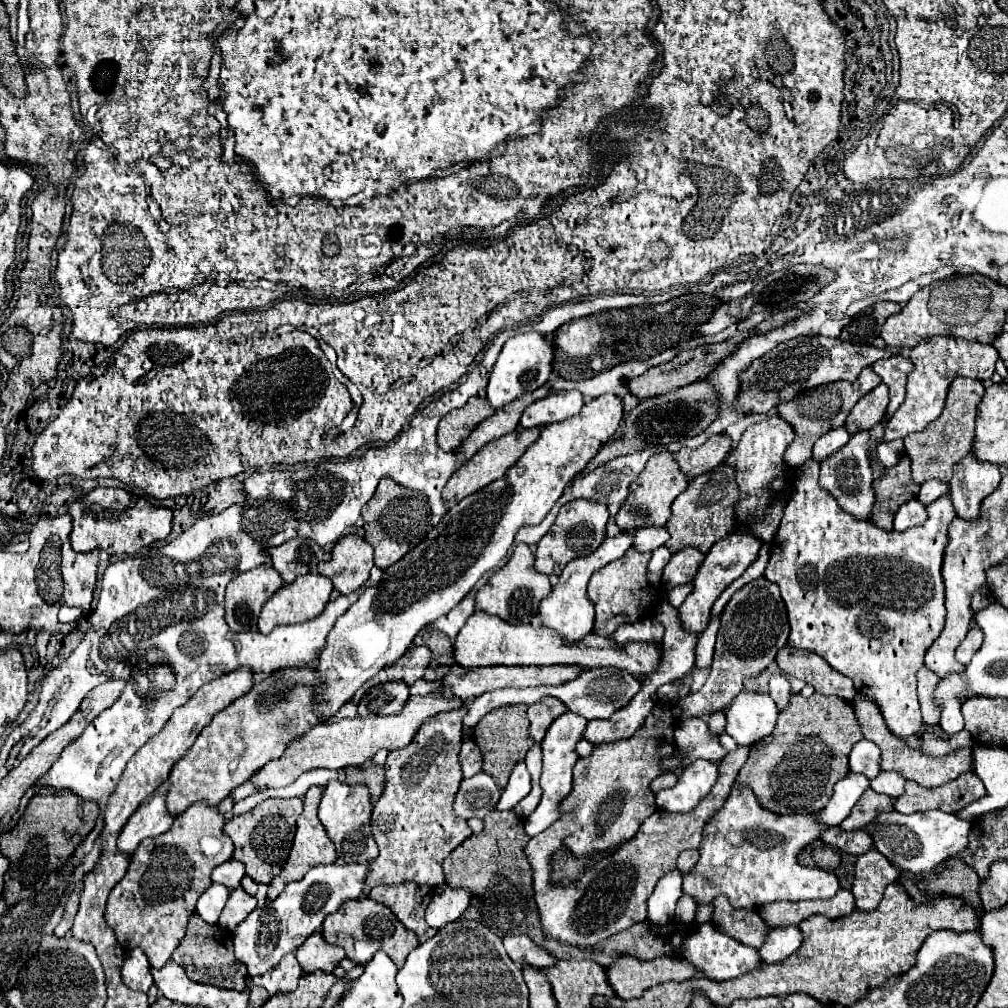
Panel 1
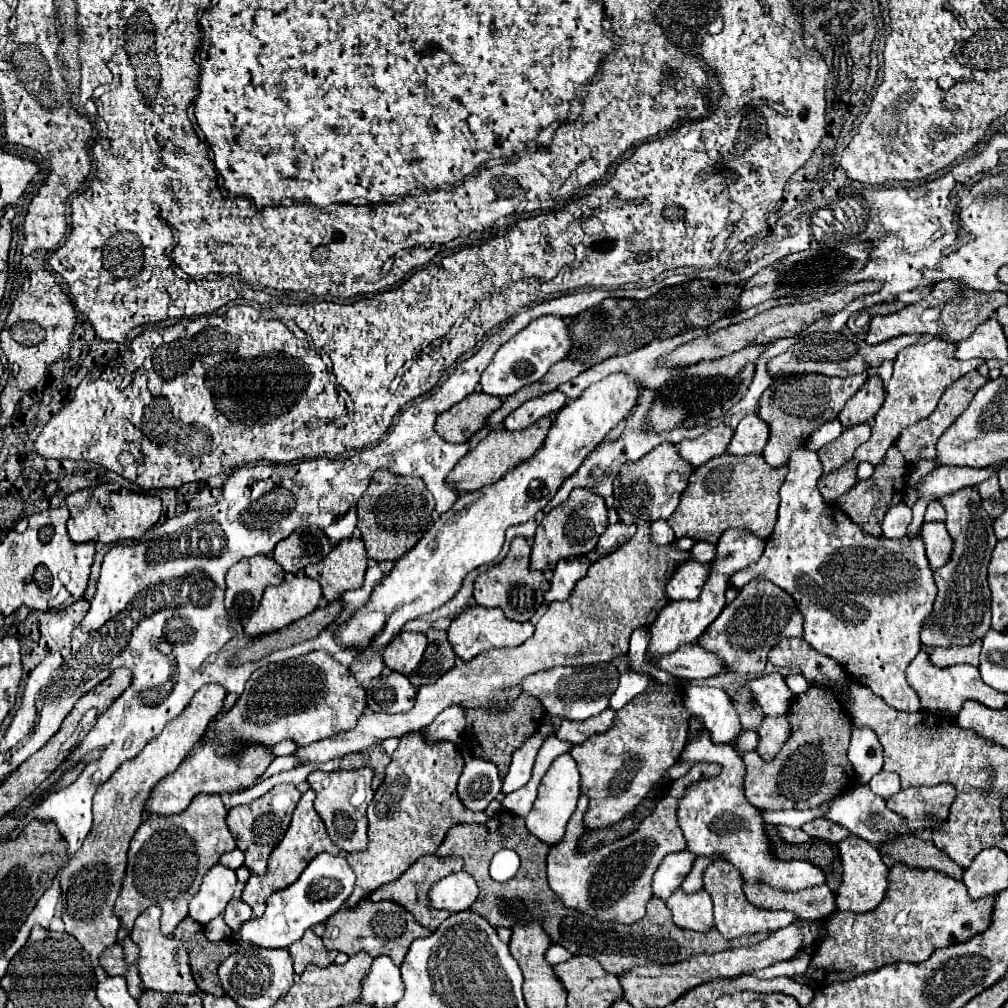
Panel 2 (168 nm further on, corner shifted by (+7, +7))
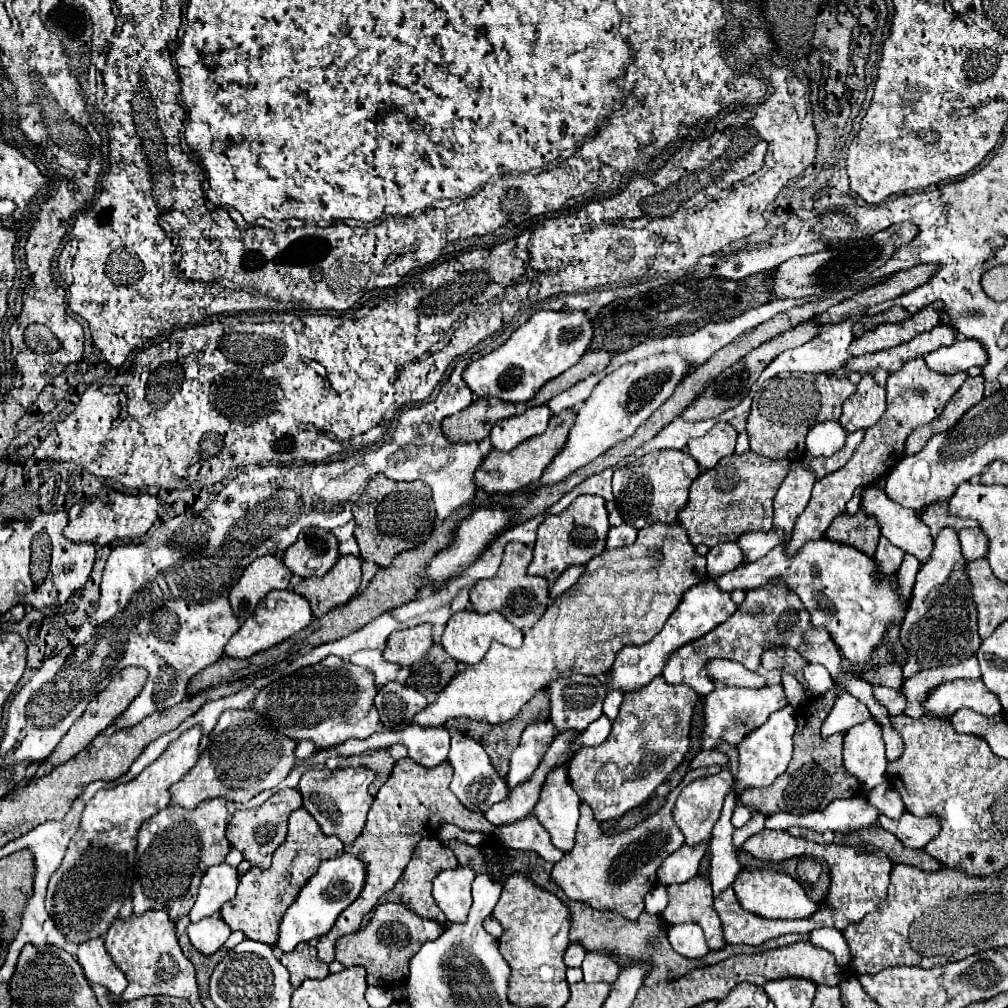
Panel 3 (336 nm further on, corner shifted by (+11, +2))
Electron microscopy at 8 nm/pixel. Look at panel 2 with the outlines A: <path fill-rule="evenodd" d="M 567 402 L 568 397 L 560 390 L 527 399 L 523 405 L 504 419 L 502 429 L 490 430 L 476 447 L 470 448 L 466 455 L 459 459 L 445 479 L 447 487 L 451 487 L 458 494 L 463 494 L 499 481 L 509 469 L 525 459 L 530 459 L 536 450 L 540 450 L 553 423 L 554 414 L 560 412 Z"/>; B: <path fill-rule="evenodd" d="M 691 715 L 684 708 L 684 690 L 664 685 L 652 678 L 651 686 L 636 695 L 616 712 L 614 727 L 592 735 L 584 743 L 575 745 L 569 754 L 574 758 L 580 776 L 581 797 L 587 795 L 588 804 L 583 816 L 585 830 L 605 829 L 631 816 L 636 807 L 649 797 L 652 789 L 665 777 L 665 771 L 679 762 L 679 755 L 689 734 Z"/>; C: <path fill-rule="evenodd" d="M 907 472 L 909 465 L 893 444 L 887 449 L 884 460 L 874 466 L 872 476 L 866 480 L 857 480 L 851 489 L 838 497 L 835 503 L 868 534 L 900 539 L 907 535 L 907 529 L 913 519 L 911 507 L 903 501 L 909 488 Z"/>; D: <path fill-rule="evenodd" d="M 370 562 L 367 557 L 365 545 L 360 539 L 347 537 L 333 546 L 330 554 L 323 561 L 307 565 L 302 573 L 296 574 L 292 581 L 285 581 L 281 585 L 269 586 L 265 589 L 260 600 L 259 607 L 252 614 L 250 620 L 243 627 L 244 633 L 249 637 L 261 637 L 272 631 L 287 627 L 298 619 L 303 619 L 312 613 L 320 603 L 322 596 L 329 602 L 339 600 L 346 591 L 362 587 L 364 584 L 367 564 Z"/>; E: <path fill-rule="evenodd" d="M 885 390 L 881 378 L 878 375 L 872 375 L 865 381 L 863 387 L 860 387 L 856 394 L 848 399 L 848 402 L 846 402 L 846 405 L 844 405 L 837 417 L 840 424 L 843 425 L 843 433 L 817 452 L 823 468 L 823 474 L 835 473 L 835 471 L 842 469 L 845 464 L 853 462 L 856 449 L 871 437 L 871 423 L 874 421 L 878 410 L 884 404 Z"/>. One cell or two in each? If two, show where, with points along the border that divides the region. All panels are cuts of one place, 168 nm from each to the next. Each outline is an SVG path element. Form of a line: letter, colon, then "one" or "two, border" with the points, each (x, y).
A: two, border (553, 415), (538, 418), (519, 430), (507, 430), (503, 427)
B: one
C: two, border (902, 501), (893, 503), (885, 511), (880, 525), (882, 535)
D: two, border (302, 573), (304, 572), (320, 585), (323, 595)
E: two, border (870, 423), (868, 421), (860, 422), (843, 428)

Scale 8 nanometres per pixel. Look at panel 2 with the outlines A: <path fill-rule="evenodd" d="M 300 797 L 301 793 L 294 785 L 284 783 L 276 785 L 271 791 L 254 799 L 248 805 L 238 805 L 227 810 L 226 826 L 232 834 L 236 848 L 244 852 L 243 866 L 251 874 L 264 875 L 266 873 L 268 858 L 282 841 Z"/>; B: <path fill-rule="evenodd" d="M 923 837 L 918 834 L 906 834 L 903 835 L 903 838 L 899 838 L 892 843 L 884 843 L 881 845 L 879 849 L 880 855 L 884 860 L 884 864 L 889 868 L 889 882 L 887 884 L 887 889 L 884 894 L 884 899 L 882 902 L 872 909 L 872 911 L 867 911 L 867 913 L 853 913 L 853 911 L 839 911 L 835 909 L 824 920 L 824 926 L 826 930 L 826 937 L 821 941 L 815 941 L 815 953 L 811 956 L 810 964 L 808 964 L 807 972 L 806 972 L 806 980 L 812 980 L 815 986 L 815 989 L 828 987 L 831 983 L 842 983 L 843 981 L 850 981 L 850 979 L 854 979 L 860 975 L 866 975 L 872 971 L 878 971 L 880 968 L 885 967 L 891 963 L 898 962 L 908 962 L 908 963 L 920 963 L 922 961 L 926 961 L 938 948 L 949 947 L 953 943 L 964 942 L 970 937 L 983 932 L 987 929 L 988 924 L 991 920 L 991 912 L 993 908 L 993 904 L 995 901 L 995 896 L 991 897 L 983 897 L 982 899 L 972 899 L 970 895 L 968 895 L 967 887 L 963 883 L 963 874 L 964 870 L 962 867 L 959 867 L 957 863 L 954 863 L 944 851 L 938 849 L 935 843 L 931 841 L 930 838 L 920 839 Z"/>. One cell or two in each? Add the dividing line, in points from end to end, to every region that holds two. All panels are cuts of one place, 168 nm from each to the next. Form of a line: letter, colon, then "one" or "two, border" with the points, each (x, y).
A: one
B: two, border (889, 868), (894, 863), (904, 863), (910, 868), (933, 868), (962, 880)

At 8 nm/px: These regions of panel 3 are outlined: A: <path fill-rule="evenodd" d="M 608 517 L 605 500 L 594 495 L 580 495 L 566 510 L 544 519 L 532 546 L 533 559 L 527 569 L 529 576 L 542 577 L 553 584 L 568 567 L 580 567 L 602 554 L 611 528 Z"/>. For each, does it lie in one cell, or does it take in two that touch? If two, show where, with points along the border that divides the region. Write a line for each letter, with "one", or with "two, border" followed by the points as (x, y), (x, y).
A: one

